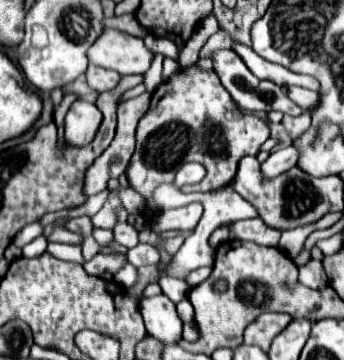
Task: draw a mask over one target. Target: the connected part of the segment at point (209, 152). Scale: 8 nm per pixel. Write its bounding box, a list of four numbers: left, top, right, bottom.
[125,65,269,213]

